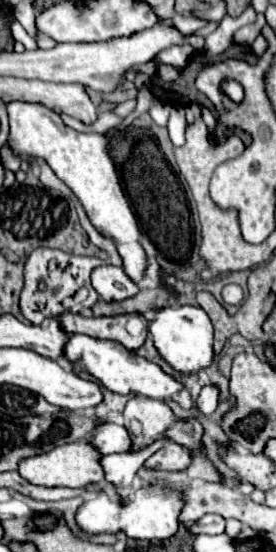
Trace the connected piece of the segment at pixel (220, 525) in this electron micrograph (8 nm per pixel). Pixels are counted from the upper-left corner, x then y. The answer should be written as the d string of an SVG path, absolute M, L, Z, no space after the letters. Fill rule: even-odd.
M205 514L193 526L187 528L191 534L221 534L225 532L225 520L219 514Z

